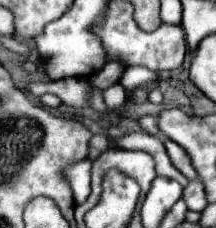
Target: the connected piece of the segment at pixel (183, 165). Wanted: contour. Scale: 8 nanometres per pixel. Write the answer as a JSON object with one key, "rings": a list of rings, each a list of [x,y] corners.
{"rings":[[[166,140],[164,146],[166,146],[166,152],[168,152],[172,164],[174,164],[186,178],[196,180],[196,170],[192,168],[190,158],[188,158],[188,154],[184,152],[184,148],[180,148],[180,146],[178,146],[176,142],[172,142],[172,140]]]}

